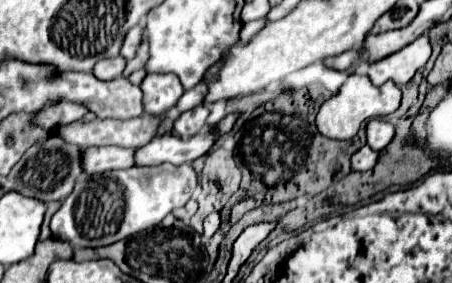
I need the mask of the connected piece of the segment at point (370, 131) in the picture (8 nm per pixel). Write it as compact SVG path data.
M371 120L367 124L367 144L379 152L383 148L387 148L387 144L393 140L395 136L395 128L389 122L383 120Z

